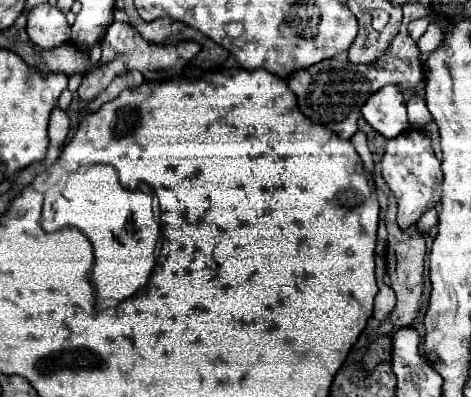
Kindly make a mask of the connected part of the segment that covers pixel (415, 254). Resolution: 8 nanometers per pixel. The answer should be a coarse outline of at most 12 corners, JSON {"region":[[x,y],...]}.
{"region":[[387,207],[387,275],[397,295],[389,319],[407,327],[421,307],[425,237],[401,231]]}

